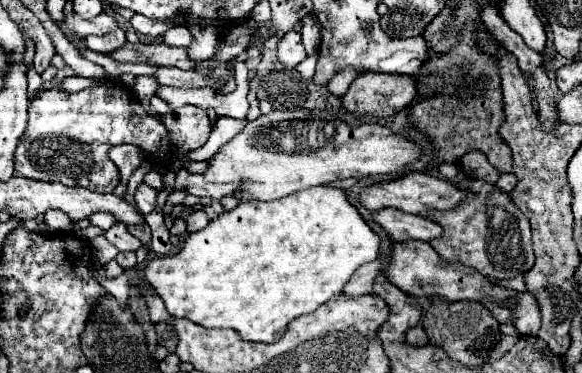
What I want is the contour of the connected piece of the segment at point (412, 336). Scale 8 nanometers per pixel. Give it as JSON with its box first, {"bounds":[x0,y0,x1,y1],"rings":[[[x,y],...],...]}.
{"bounds":[405,326,429,346],"rings":[[[417,326],[417,330],[409,330],[405,338],[407,338],[407,344],[411,344],[411,346],[425,346],[425,344],[429,344],[429,336],[427,336],[427,332],[421,326]]]}

